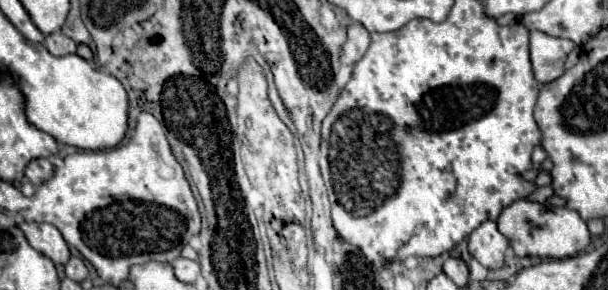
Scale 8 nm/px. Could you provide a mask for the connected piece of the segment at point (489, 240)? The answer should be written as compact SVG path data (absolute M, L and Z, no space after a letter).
M493 221L481 223L469 235L467 243L469 243L469 253L487 269L503 267L503 259L505 259L509 241L499 233L499 229Z

